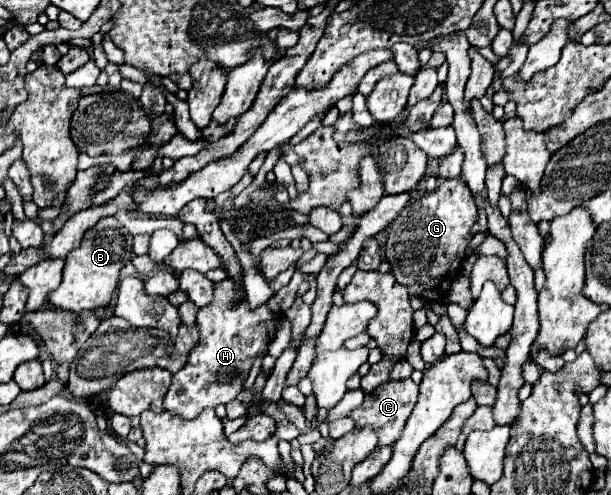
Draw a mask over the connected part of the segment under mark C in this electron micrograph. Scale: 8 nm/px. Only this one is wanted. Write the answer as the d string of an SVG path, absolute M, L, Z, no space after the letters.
M401 379L401 381L385 381L377 389L365 395L365 401L349 413L349 417L355 421L355 427L371 425L379 437L379 447L393 445L405 427L405 421L409 419L419 395L419 385L413 383L413 379Z

